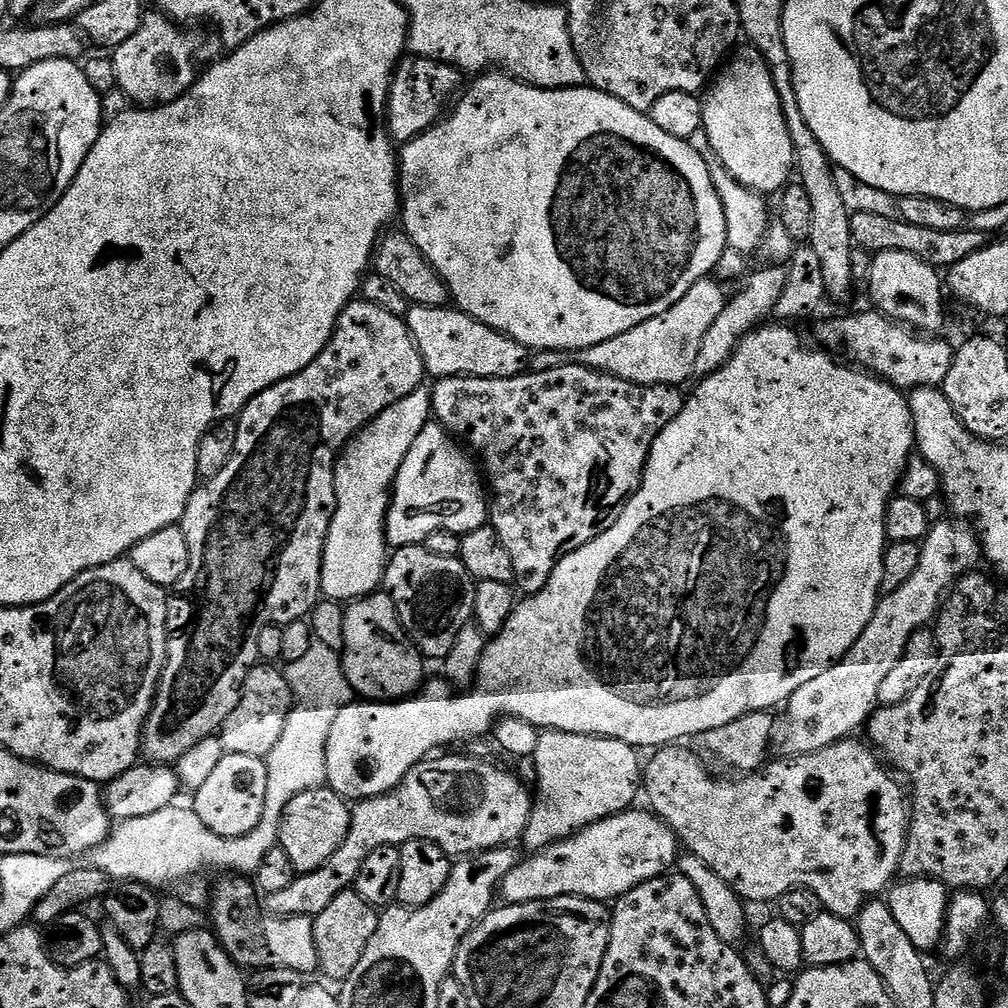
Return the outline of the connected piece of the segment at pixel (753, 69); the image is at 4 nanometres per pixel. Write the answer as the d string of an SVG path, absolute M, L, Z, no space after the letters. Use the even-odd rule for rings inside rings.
M742 48L735 53L736 61L732 65L729 63L711 81L708 97L703 97L702 131L710 138L714 154L722 158L722 166L726 166L742 186L761 194L779 193L793 179L796 147L788 133L788 123L768 63L757 48Z

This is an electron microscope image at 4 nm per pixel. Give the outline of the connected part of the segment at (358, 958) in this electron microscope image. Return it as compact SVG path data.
M355 890L338 894L322 914L318 914L312 921L316 949L320 954L319 971L333 976L337 982L347 980L348 975L362 962L362 954L366 954L366 946L370 946L370 938L380 925L380 912L372 907L366 898L362 898Z

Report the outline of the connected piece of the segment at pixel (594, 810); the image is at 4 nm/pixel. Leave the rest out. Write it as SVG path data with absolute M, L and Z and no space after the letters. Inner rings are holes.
M551 730L541 731L538 750L534 757L536 763L536 784L540 787L540 796L538 792L538 803L532 809L532 817L526 826L522 837L522 844L532 848L528 850L539 850L547 848L548 845L556 843L557 840L564 840L568 836L574 836L581 832L589 824L597 824L600 820L605 820L608 816L616 816L619 812L627 812L633 807L636 795L642 792L642 760L640 764L641 753L637 749L631 748L626 742L621 740L611 740L605 736L583 736L582 734L570 734L569 732L553 732Z

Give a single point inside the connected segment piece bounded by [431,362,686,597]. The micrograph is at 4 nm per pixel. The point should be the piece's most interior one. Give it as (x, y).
(564, 449)

